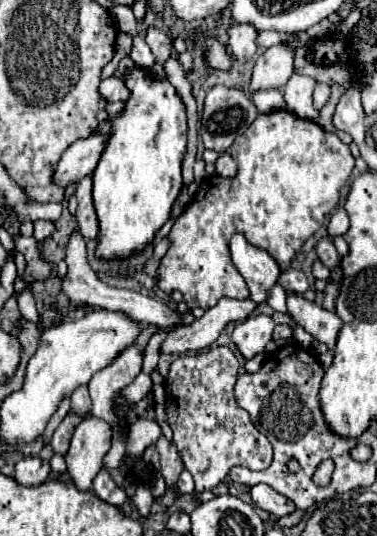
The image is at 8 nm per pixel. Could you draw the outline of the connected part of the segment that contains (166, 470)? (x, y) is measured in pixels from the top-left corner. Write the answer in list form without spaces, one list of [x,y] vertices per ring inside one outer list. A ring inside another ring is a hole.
[[[159,436],[157,440],[157,450],[159,450],[159,456],[161,456],[161,474],[169,484],[175,486],[179,474],[183,472],[183,460],[181,460],[181,454],[177,452],[175,444],[171,440],[167,440],[165,436]]]

